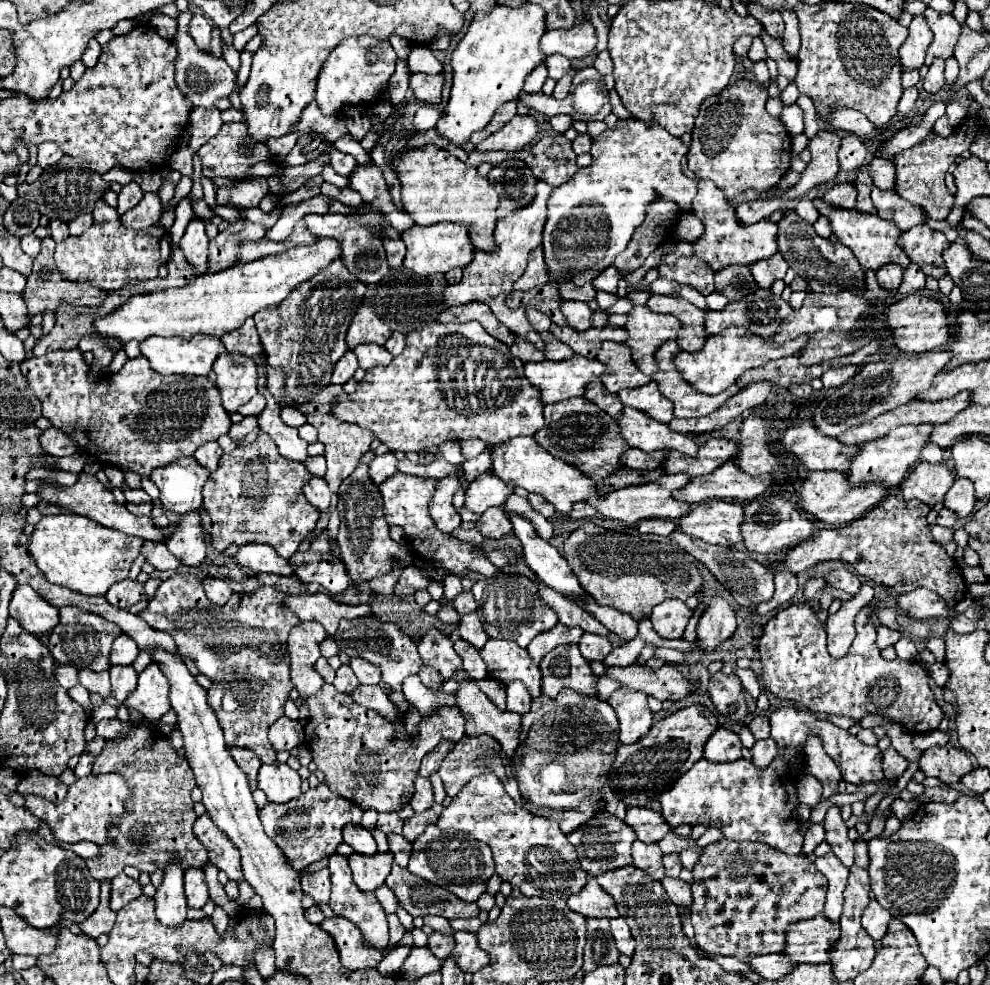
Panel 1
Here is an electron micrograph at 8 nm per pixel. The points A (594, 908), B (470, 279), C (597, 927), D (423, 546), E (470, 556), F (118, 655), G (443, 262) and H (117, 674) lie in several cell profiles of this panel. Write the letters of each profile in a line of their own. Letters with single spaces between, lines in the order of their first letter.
A
B
C
D E
F
G
H

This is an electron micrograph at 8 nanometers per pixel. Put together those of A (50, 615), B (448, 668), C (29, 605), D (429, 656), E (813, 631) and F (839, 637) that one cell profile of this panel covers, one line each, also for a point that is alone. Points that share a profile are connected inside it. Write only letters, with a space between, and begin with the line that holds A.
A C
B D
E
F

